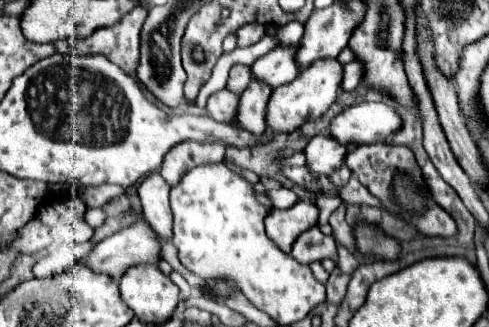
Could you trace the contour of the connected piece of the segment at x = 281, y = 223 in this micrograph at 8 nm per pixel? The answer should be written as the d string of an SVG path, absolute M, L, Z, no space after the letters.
M300 198L288 210L270 210L266 216L266 234L280 246L280 250L290 252L294 240L308 228L318 224L318 206L312 198Z

